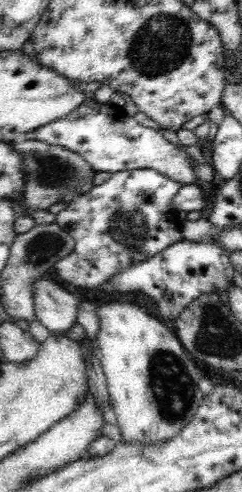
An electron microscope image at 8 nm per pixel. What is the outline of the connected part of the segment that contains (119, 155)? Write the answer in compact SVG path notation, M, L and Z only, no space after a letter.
M95 98L88 99L87 101L83 101L79 107L75 107L73 111L69 111L69 115L65 115L65 117L60 117L59 119L55 119L55 121L52 121L51 123L48 123L45 125L45 127L37 127L37 129L33 132L33 135L23 135L25 139L37 139L41 141L45 141L51 145L63 145L71 151L75 151L75 153L79 153L79 155L83 156L87 162L93 164L93 168L95 168L95 171L131 171L132 169L141 169L141 168L147 168L147 169L154 169L155 171L158 171L159 173L169 176L169 178L181 182L181 185L185 183L193 183L195 181L195 178L197 176L194 175L193 170L189 167L187 155L185 152L181 152L181 150L178 150L175 145L170 143L169 141L165 140L162 135L162 131L159 130L153 130L151 126L148 124L139 124L133 117L129 116L126 111L118 107L117 104L113 103L113 100L110 100L108 103L99 103L99 101L96 101Z

